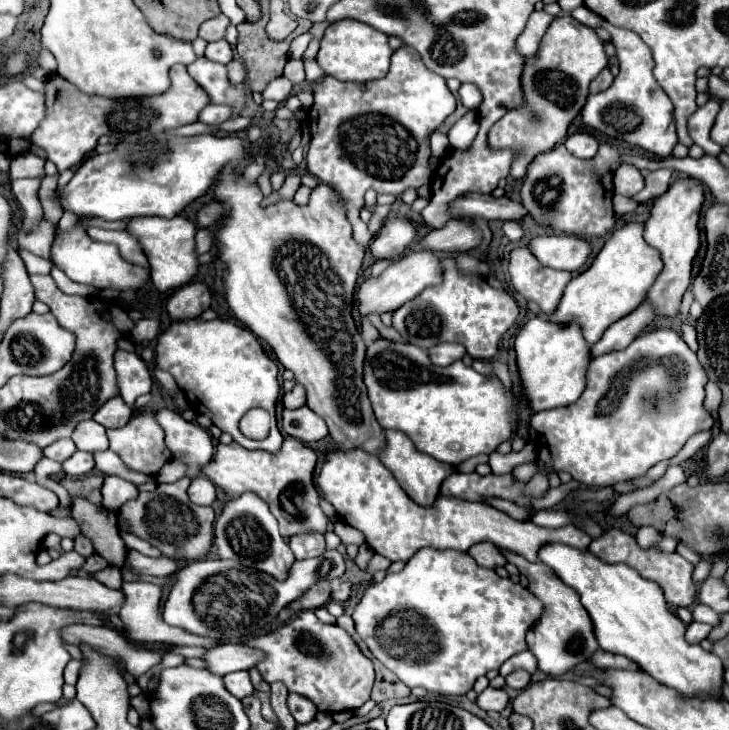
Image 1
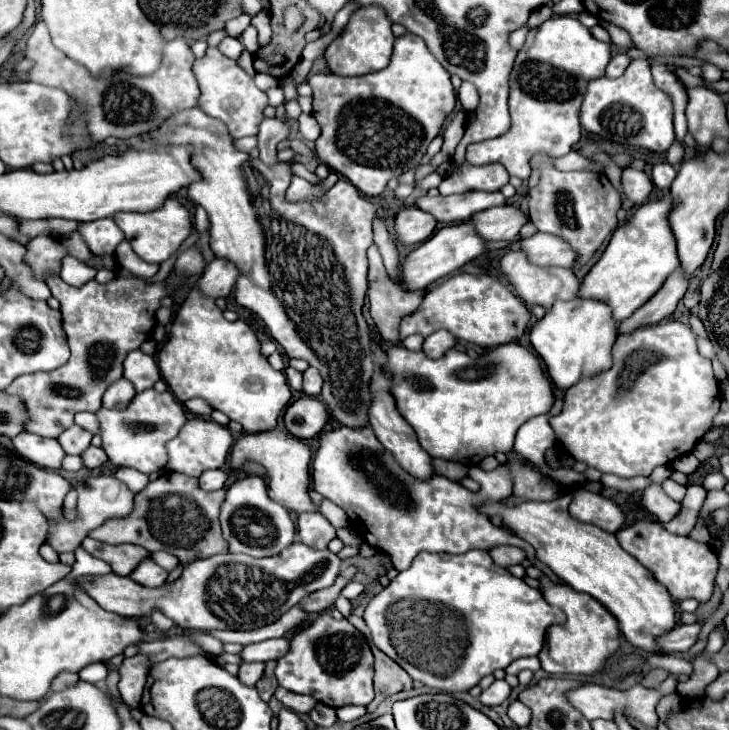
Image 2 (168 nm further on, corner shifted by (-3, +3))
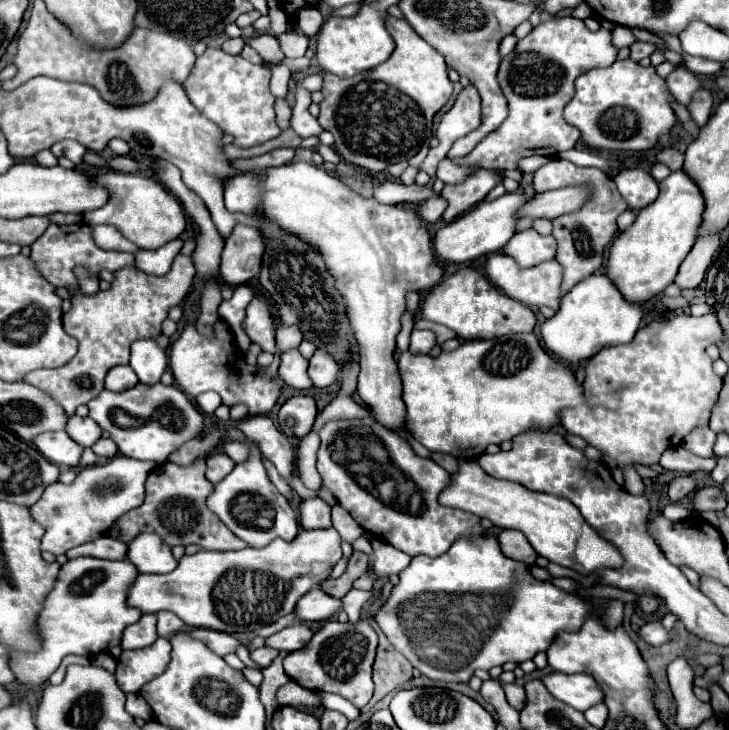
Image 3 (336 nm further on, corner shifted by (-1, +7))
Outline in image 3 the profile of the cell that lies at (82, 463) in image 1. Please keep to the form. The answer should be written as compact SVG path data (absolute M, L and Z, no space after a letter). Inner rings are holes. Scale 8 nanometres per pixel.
M101 437L91 449L93 449L97 455L101 455L101 457L113 457L113 455L117 455L115 441L109 439L109 437Z

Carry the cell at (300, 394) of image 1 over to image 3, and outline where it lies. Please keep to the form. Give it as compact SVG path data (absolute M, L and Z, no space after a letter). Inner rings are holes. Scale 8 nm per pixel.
M317 349L309 359L309 377L315 387L329 387L331 383L337 381L339 371L341 371L339 363L335 363L335 359L327 355L327 351Z

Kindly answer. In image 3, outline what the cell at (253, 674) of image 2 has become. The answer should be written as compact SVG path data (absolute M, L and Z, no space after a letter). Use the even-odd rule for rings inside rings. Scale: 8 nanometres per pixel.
M259 647L259 649L251 651L253 661L257 661L261 667L269 667L277 655L279 655L279 651L275 651L273 647Z

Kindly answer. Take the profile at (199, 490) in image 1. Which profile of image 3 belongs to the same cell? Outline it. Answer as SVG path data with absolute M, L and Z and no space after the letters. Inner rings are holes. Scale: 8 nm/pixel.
M213 453L207 457L207 479L211 483L219 483L223 477L227 477L233 471L235 463L225 453Z

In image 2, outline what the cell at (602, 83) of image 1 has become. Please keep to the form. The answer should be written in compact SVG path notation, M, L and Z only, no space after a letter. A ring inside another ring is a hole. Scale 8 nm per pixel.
M619 53L619 55L615 55L611 61L609 61L609 65L607 65L607 69L605 69L605 77L609 77L609 79L615 79L615 77L619 77L625 69L627 69L627 65L629 65L629 57L625 55L625 53Z

